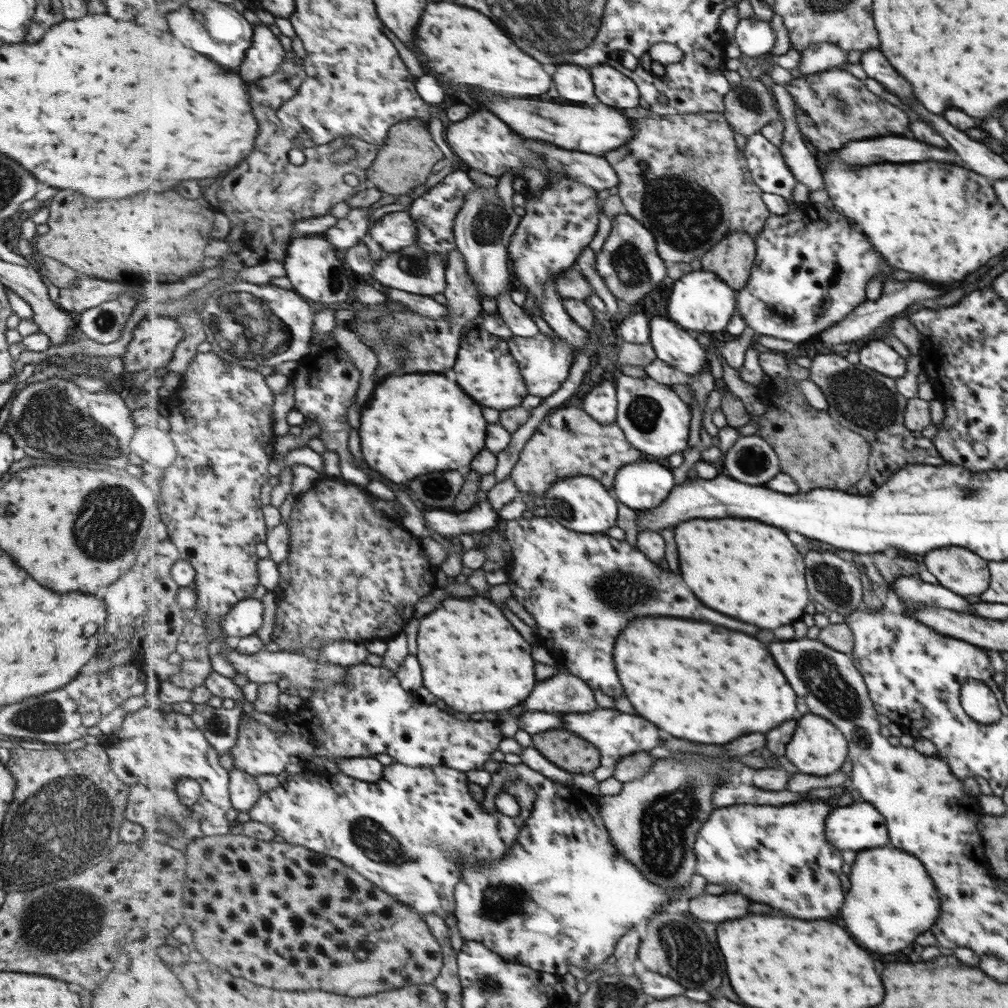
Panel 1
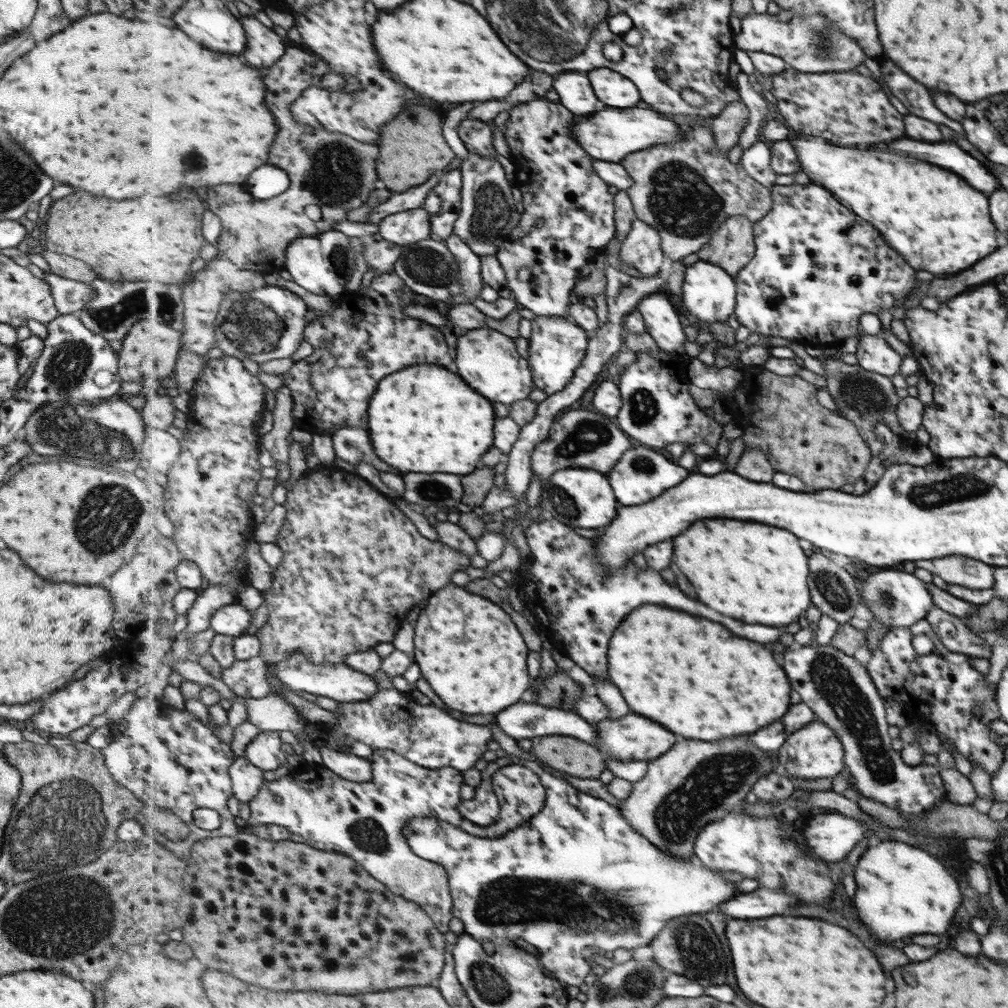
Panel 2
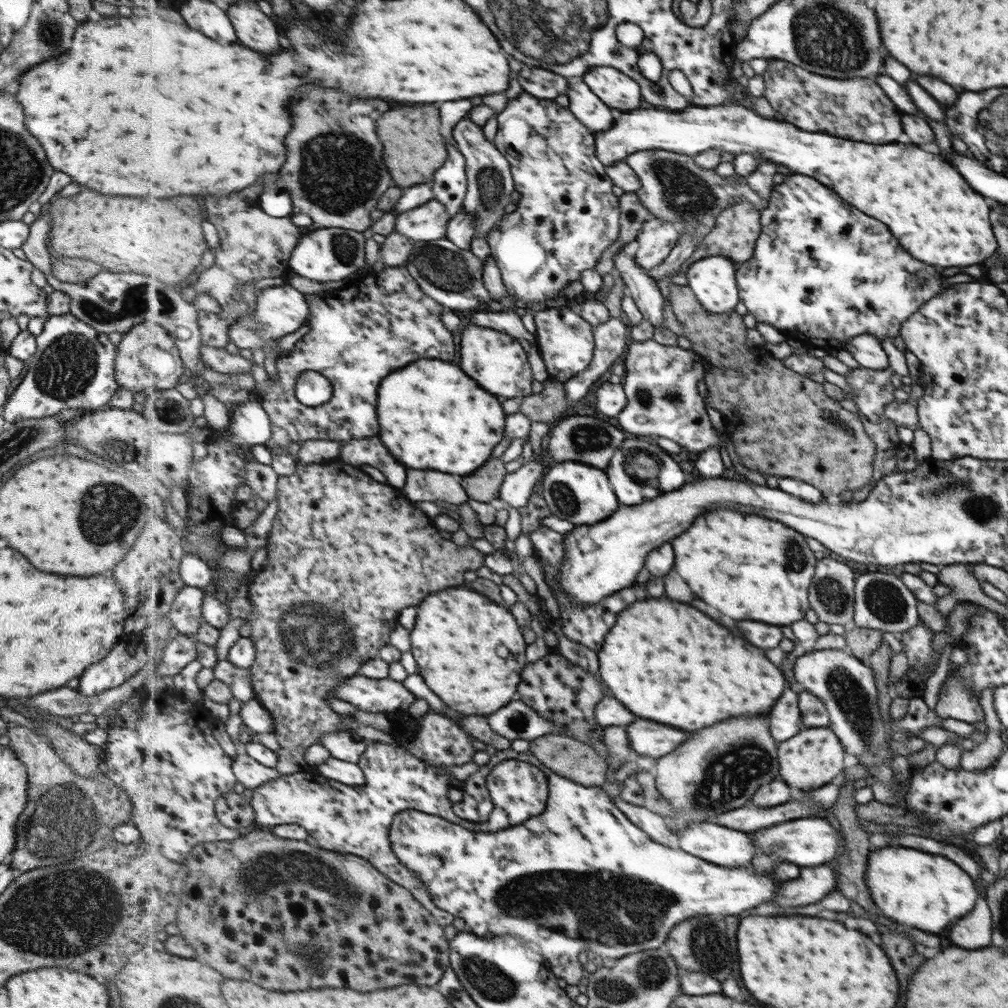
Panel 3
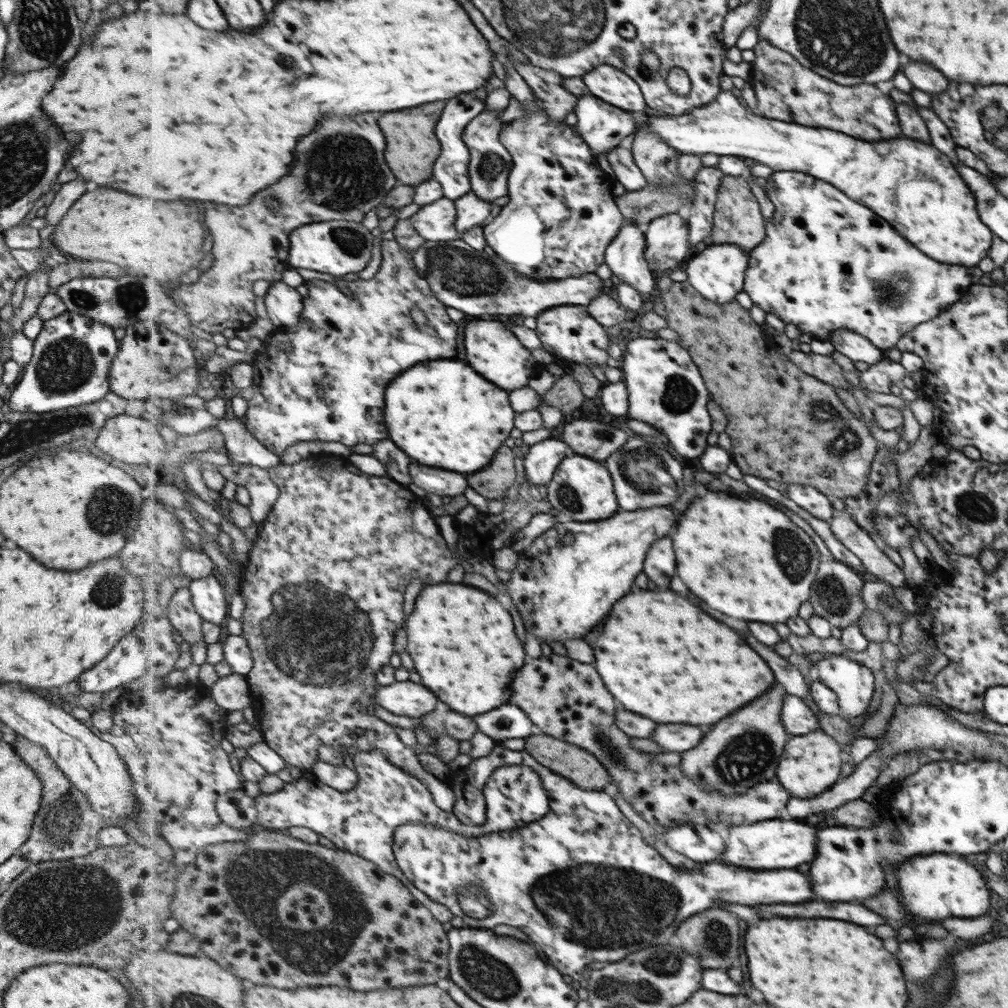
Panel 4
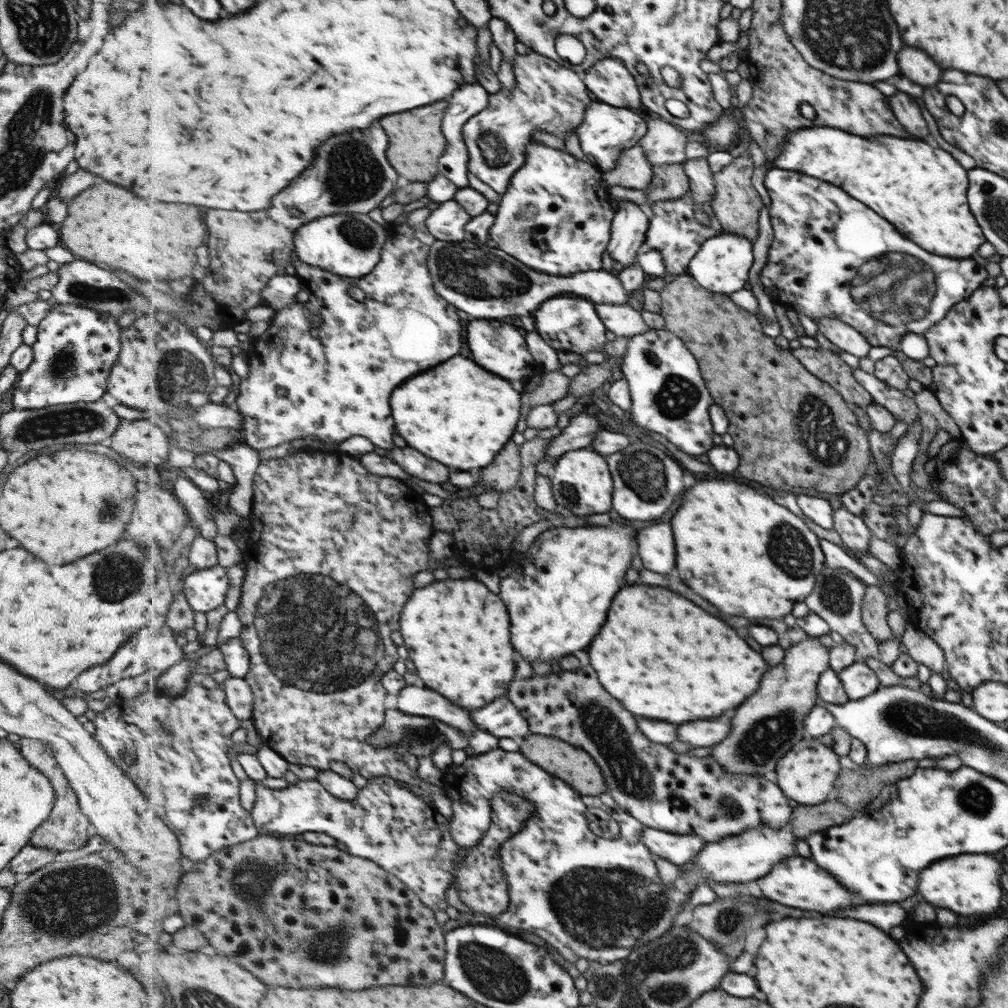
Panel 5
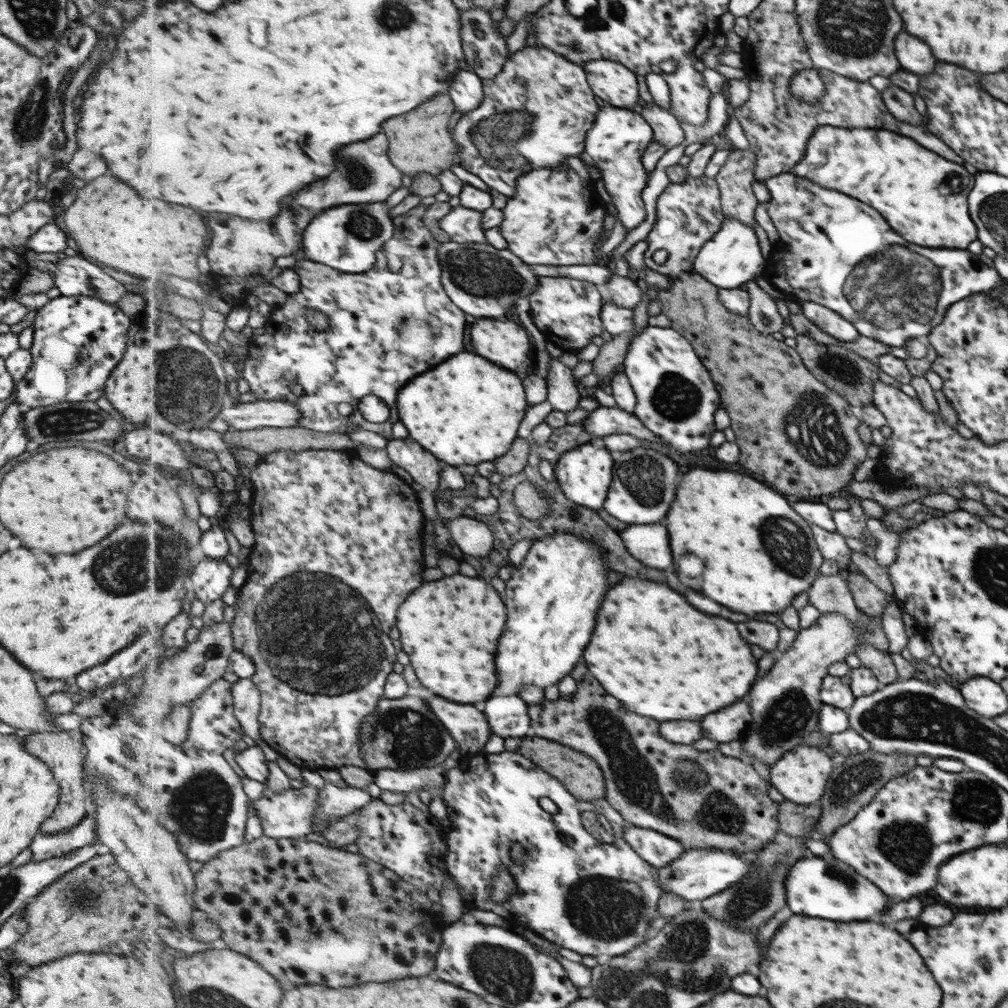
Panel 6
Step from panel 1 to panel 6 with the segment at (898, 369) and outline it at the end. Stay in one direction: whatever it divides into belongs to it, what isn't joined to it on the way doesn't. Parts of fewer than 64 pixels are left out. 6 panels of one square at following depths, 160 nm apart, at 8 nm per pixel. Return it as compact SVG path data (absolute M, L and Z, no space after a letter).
M803 301L800 305L807 318L810 318L811 322L826 335L846 344L858 338L859 333L854 325L830 308L811 301Z

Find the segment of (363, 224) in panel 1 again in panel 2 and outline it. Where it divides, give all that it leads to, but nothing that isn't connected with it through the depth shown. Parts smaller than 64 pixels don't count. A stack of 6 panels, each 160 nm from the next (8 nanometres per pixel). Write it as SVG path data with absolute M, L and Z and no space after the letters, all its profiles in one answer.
M433 174L433 178L429 178L427 184L415 186L415 188L403 192L403 194L393 194L389 202L373 207L370 220L367 220L367 223L379 225L387 216L423 207L425 199L429 192L437 186L437 182L439 182L439 174L437 176Z

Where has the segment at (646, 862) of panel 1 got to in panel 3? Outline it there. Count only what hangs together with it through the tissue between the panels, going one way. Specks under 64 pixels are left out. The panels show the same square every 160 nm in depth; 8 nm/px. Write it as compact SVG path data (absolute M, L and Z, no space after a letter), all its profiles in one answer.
M741 716L739 720L727 720L727 724L715 724L715 728L705 728L703 732L695 732L681 748L674 750L670 755L662 756L656 761L656 785L662 797L665 798L674 809L674 817L663 817L667 821L668 827L673 833L679 834L684 831L692 822L698 823L709 820L711 817L726 815L727 812L731 812L741 807L747 806L751 803L751 800L755 798L756 792L759 790L759 786L767 784L767 782L773 782L777 776L779 776L779 744L773 738L771 730L769 730L769 722L767 722L767 716L755 716L755 718L749 718L749 716Z

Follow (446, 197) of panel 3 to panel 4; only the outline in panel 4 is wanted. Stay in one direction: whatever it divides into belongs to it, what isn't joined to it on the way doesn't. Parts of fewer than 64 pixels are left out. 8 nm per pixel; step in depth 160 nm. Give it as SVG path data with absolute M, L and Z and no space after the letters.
M473 94L457 96L455 100L449 100L447 112L443 112L443 116L439 120L439 140L443 140L443 156L435 164L434 178L442 184L444 197L455 202L463 196L469 195L472 191L470 177L471 151L466 141L463 140L463 133L467 126L485 110L485 100L479 100Z

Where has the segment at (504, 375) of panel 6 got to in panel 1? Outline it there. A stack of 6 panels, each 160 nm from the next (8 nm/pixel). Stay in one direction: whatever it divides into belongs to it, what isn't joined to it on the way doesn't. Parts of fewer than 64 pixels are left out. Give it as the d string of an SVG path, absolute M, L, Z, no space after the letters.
M405 374L405 376L391 376L387 378L373 394L373 408L371 408L371 402L369 402L369 410L363 412L363 420L361 420L361 440L363 440L363 454L365 454L365 460L369 462L369 466L373 466L375 470L379 470L387 480L395 482L395 484L403 484L403 482L409 482L409 480L415 480L417 476L423 476L423 474L429 474L429 472L435 472L435 470L461 470L465 466L471 466L471 462L475 460L475 456L486 448L485 440L487 440L487 426L489 422L485 420L483 416L483 406L475 400L471 400L471 396L467 392L461 390L461 386L453 380L449 380L445 374Z

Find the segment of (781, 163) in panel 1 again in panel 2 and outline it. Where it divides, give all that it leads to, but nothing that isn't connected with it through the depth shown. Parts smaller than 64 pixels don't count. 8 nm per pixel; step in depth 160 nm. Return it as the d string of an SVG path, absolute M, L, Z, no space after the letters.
M758 138L741 156L741 164L745 171L763 186L773 189L777 186L777 173L773 170L771 144Z

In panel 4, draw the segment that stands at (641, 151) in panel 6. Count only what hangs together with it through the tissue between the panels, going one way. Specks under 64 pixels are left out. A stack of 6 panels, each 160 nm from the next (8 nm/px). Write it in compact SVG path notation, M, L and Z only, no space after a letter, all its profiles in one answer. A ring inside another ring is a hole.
M592 93L578 98L577 129L595 156L605 154L638 131L637 124L627 109L601 100ZM627 221L606 252L606 264L622 281L635 287L644 296L645 303L653 300L655 276L646 257L644 227Z

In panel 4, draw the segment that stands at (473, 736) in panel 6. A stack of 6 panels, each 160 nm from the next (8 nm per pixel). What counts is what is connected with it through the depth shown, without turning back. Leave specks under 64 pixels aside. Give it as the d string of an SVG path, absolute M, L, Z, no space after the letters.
M399 682L389 686L380 686L376 692L376 706L380 705L399 716L421 718L437 710L439 698L425 688L423 684L415 682Z

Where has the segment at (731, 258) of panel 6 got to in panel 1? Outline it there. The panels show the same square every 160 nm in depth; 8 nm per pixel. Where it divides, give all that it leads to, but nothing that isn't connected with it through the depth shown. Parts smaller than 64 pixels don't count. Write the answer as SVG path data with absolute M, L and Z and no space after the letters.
M704 268L691 270L673 282L667 303L667 316L684 328L683 330L694 335L699 333L723 336L730 320L734 318L735 307L738 306L735 292L736 290L715 272L706 271Z

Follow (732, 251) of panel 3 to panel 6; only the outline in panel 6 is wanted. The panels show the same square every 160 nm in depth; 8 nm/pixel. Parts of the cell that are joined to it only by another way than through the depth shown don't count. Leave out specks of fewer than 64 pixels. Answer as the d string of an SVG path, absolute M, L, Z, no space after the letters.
M735 148L715 178L727 218L740 220L752 227L755 226L755 208L759 206L753 192L757 167L758 156L750 148Z

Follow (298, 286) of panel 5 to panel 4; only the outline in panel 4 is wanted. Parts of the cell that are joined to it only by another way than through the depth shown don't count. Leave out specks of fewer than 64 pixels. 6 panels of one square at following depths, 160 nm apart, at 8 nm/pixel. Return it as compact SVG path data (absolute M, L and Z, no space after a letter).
M274 281L267 288L263 302L268 319L276 328L299 324L304 309L303 296L282 281Z

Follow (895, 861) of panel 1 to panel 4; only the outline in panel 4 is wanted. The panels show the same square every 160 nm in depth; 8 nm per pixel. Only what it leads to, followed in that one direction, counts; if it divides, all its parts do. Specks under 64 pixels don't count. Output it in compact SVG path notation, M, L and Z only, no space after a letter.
M927 854L913 856L897 866L899 902L927 922L957 916L975 918L988 914L989 892L981 874L958 854Z

